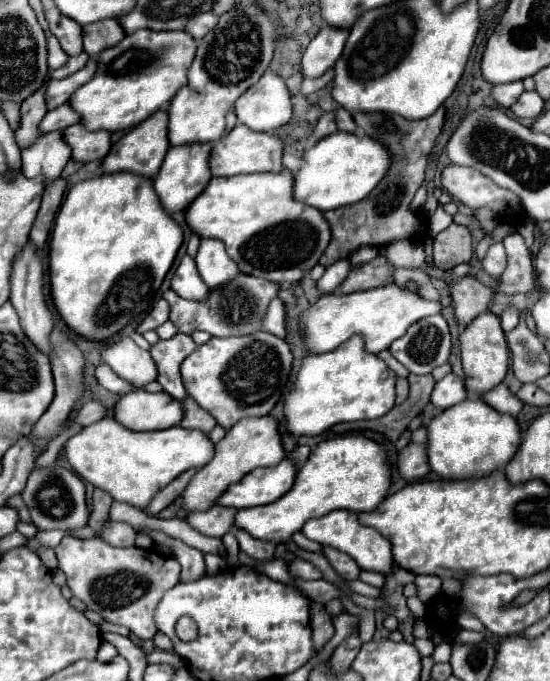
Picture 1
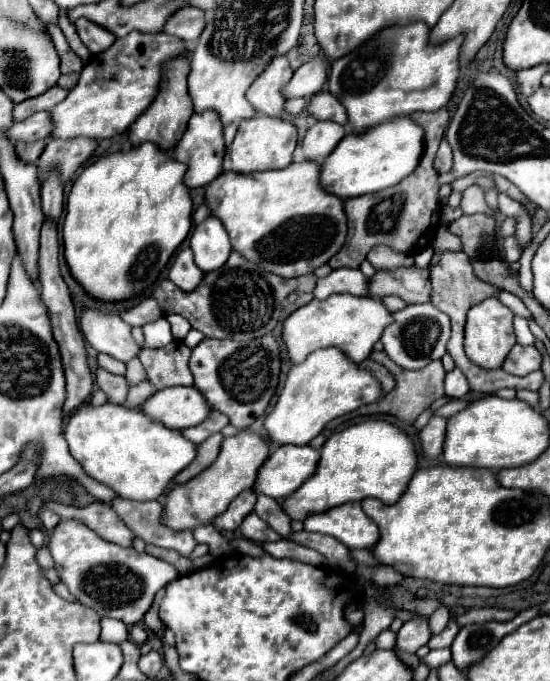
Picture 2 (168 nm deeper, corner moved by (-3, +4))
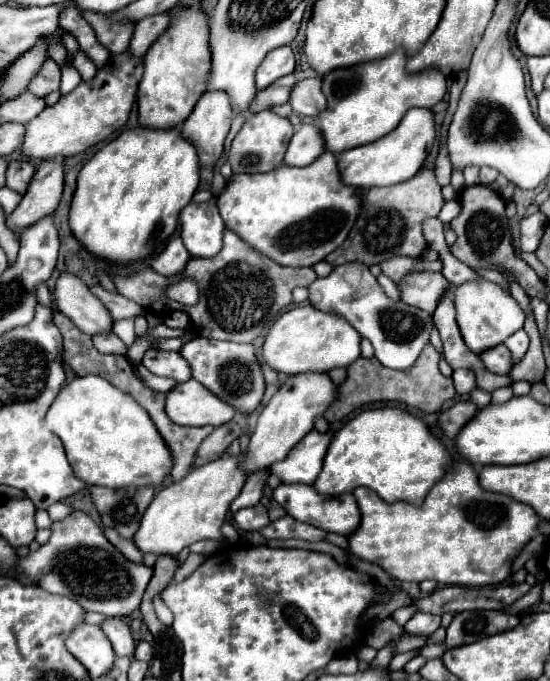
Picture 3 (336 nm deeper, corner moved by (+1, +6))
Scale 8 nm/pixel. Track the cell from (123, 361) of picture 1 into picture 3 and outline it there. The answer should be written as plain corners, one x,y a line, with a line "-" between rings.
61,274
57,282
59,310
87,336
109,334
113,330
113,318
109,310
93,292
73,274

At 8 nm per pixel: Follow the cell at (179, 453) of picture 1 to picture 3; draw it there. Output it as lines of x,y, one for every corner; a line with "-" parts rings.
99,376
69,382
51,404
47,426
61,438
77,478
89,486
115,488
117,484
117,488
127,488
153,484
157,488
173,468
173,456
169,456
165,440
153,428
149,414
129,394
119,392

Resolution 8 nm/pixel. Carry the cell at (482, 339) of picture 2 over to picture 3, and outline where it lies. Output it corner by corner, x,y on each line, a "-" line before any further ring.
487,280
465,282
455,288
455,300
457,300
457,324
461,328
463,342
475,354
495,348
497,344
503,344
513,332
523,328
525,314
521,306
515,302
511,294
503,292
493,282
487,282

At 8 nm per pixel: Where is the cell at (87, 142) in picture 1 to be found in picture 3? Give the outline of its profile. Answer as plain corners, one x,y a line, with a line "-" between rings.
61,156
57,160
41,160
39,168
21,200
21,204
15,208
15,212
7,218
9,230
25,230
37,220
45,218
47,214
55,212
61,194
63,194
63,172
65,160

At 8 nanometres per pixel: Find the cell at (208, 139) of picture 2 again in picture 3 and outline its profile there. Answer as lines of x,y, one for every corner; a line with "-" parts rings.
205,92
185,120
181,134
189,140
199,154
199,164
215,166
223,154
223,144
231,126
231,106
225,92

